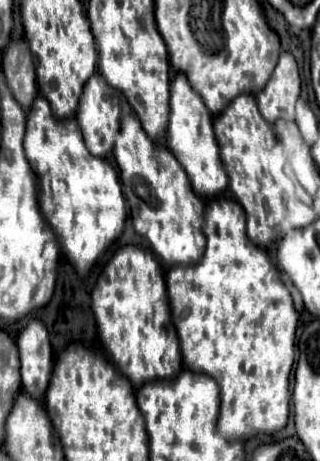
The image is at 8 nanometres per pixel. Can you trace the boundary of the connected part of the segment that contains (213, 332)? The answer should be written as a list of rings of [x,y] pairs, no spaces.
[[[215,197],[207,203],[205,207],[205,237],[207,237],[207,247],[203,257],[195,265],[173,265],[167,271],[167,293],[169,293],[169,303],[171,303],[171,315],[173,323],[177,327],[179,343],[181,343],[181,355],[183,355],[183,365],[195,373],[207,373],[211,375],[219,387],[221,387],[221,409],[219,409],[219,419],[217,427],[219,431],[229,439],[229,441],[245,441],[249,437],[255,437],[259,433],[275,433],[281,431],[287,425],[289,417],[289,377],[293,371],[295,363],[295,327],[297,327],[297,313],[293,307],[293,299],[279,279],[279,273],[275,265],[271,263],[269,255],[265,249],[259,249],[259,245],[251,245],[247,241],[247,221],[243,221],[243,207],[229,199],[229,197]]]

